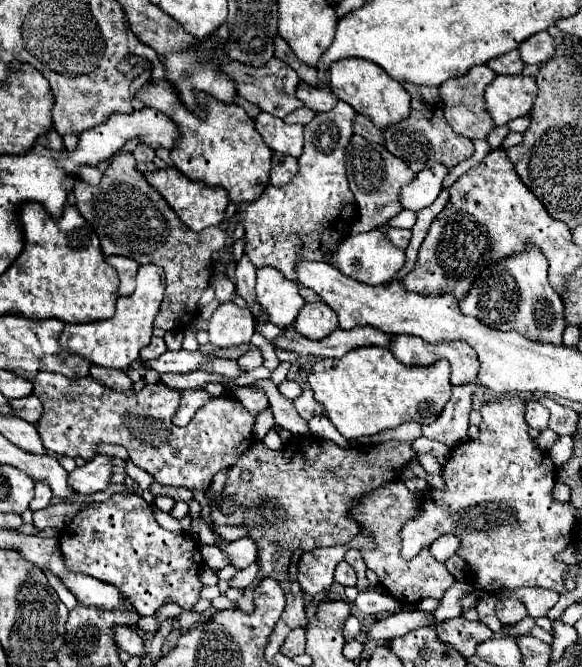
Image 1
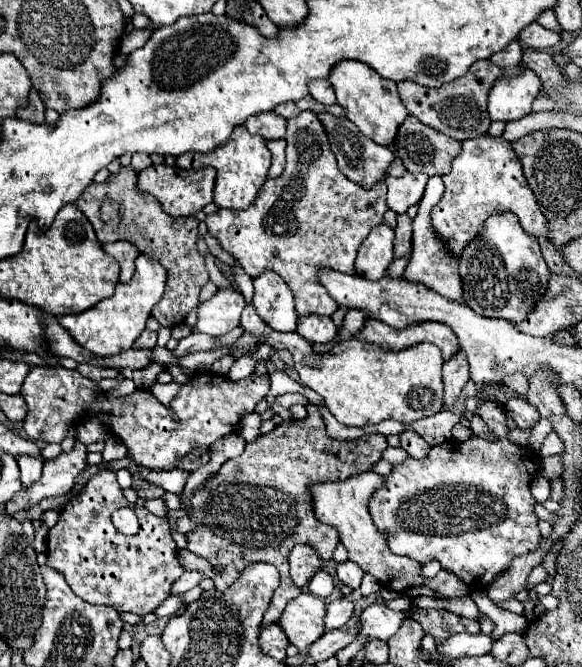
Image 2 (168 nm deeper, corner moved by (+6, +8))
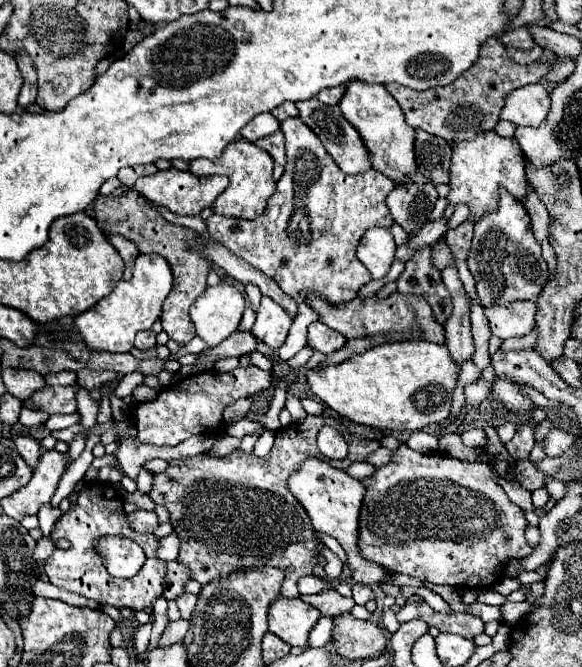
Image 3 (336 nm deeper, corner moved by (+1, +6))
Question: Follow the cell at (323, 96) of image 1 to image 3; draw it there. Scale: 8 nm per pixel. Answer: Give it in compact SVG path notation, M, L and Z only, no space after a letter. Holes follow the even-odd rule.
M331 87L327 91L321 91L317 95L317 99L321 103L325 103L325 105L339 105L339 101L341 101L343 95L345 95L345 87Z

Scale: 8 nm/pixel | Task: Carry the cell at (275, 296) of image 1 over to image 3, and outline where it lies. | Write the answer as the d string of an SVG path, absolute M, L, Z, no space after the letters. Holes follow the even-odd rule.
M263 297L261 307L257 311L257 321L253 325L253 335L261 339L265 345L279 349L287 339L291 323L293 321L285 309L281 309L269 297Z

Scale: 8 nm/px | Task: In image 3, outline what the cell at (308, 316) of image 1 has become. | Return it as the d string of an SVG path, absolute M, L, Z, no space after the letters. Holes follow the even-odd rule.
M315 321L311 323L309 327L309 345L319 351L319 353L333 353L333 351L339 351L343 345L345 345L345 337L339 333L339 331L333 331L329 329L327 325L323 325L321 321Z

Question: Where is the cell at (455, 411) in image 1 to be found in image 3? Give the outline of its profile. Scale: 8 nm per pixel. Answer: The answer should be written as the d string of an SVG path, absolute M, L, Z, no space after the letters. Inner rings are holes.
M455 263L447 265L441 271L441 277L453 299L453 313L445 323L445 345L449 347L455 363L461 365L463 361L469 361L471 355L475 353L475 345L471 343L471 323L469 323L471 299L457 275Z

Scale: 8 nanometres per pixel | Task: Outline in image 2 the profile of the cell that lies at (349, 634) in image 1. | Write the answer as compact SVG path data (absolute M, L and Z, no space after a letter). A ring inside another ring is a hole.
M342 597L342 599L336 599L336 601L330 601L328 603L328 613L324 617L324 625L326 625L326 631L330 629L340 629L346 625L346 621L350 619L354 611L354 605L348 597Z

